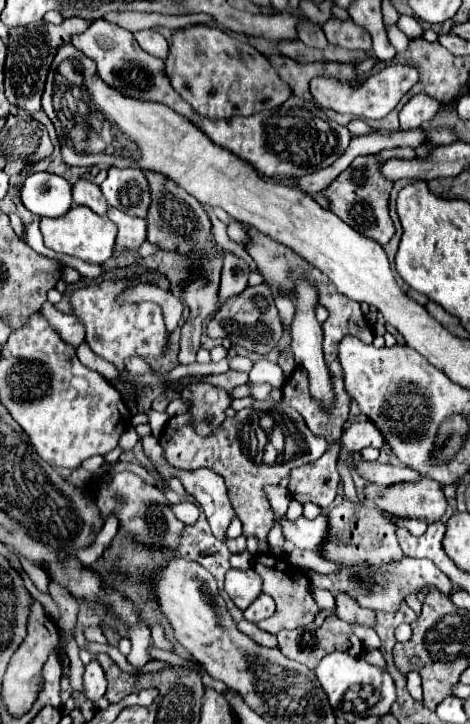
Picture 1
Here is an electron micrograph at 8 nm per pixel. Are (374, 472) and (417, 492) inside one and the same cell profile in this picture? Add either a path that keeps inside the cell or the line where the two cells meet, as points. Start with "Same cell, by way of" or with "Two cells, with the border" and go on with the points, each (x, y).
Two cells, with the border (368, 483), (390, 486), (398, 483), (417, 483), (417, 480), (422, 480), (425, 477)

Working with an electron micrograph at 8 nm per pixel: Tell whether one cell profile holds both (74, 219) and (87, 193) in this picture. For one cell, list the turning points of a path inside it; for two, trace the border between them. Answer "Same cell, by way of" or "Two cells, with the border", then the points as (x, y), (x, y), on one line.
Two cells, with the border (73, 205), (83, 205), (89, 207), (92, 211), (94, 211), (94, 213), (96, 213), (96, 215), (107, 216)

